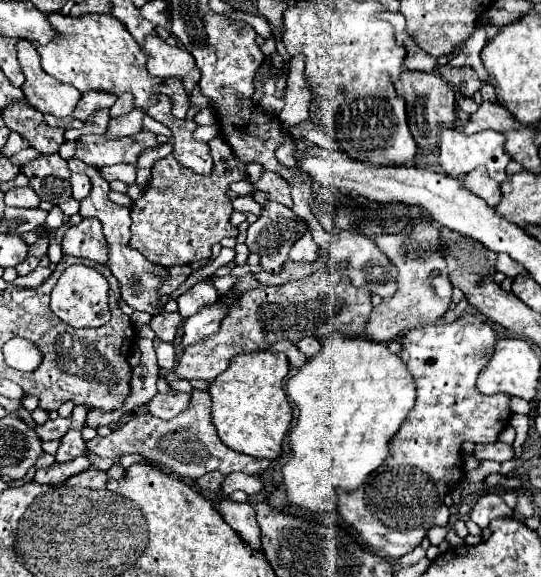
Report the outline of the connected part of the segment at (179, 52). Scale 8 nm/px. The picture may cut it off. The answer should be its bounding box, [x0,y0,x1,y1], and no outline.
[143,35,201,95]

